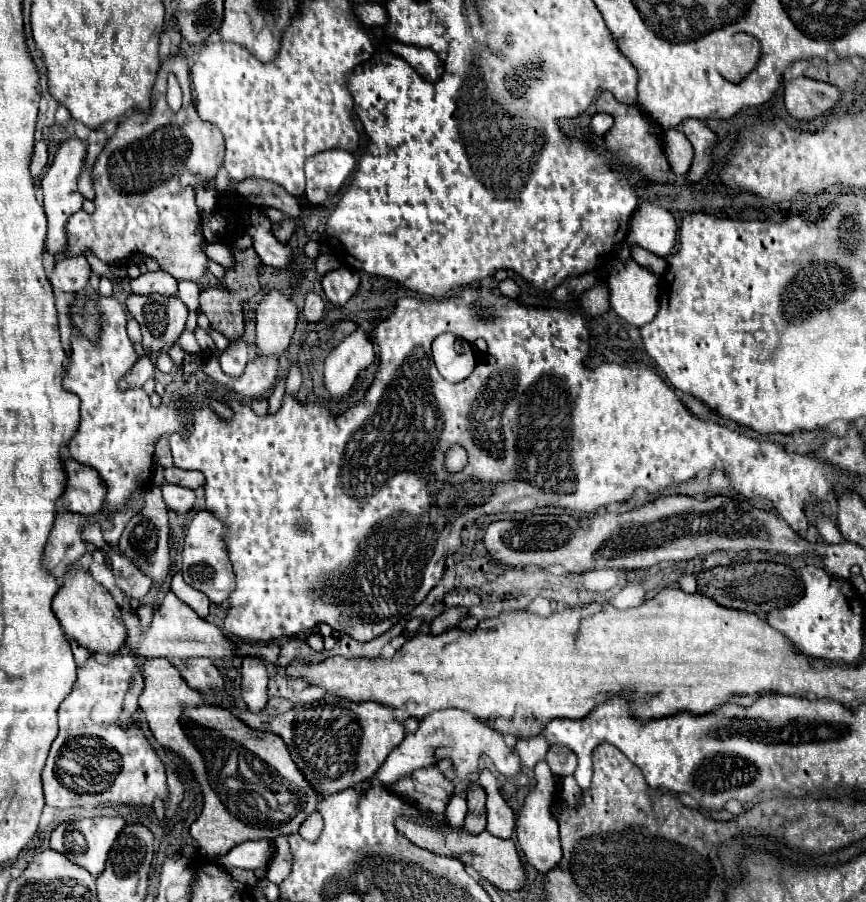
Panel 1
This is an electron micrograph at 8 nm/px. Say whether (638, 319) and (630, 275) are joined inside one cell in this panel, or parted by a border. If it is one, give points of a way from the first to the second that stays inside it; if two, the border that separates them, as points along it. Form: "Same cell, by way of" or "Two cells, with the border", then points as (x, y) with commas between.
Same cell, by way of (636, 297)

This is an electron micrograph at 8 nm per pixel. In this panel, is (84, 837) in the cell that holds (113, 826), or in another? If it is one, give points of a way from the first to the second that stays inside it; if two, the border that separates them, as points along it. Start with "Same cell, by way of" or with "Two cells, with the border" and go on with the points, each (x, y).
Same cell, by way of (99, 835)

